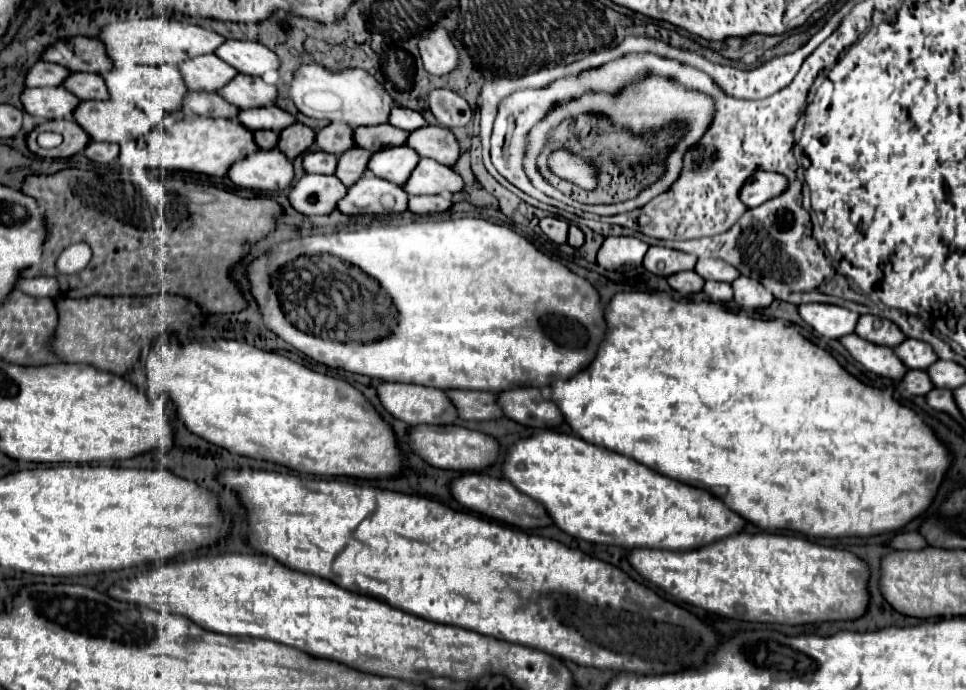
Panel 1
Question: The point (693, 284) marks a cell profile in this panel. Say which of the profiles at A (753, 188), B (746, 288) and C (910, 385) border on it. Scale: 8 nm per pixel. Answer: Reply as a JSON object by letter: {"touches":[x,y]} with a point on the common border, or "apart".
{"A":"apart","B":"apart","C":"apart"}

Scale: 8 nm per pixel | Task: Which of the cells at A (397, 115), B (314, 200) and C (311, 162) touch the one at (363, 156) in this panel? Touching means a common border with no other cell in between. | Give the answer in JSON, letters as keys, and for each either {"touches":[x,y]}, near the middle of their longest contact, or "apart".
{"A":"apart","B":{"touches":[340,181]},"C":{"touches":[336,164]}}

